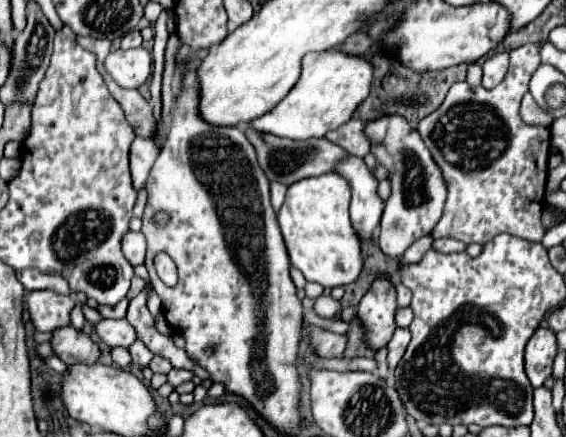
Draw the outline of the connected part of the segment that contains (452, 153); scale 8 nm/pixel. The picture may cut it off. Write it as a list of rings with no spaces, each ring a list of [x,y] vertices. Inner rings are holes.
[[[524,44],[510,52],[510,68],[500,86],[484,90],[482,86],[470,88],[468,82],[456,82],[448,90],[442,106],[430,116],[422,118],[418,132],[432,152],[436,164],[448,182],[448,200],[444,214],[436,228],[434,238],[456,238],[466,244],[478,242],[486,244],[496,234],[510,234],[516,238],[542,242],[544,226],[540,222],[542,214],[542,186],[546,186],[546,160],[550,154],[550,128],[530,126],[520,118],[520,100],[528,92],[528,82],[540,64],[540,48],[536,44]]]

